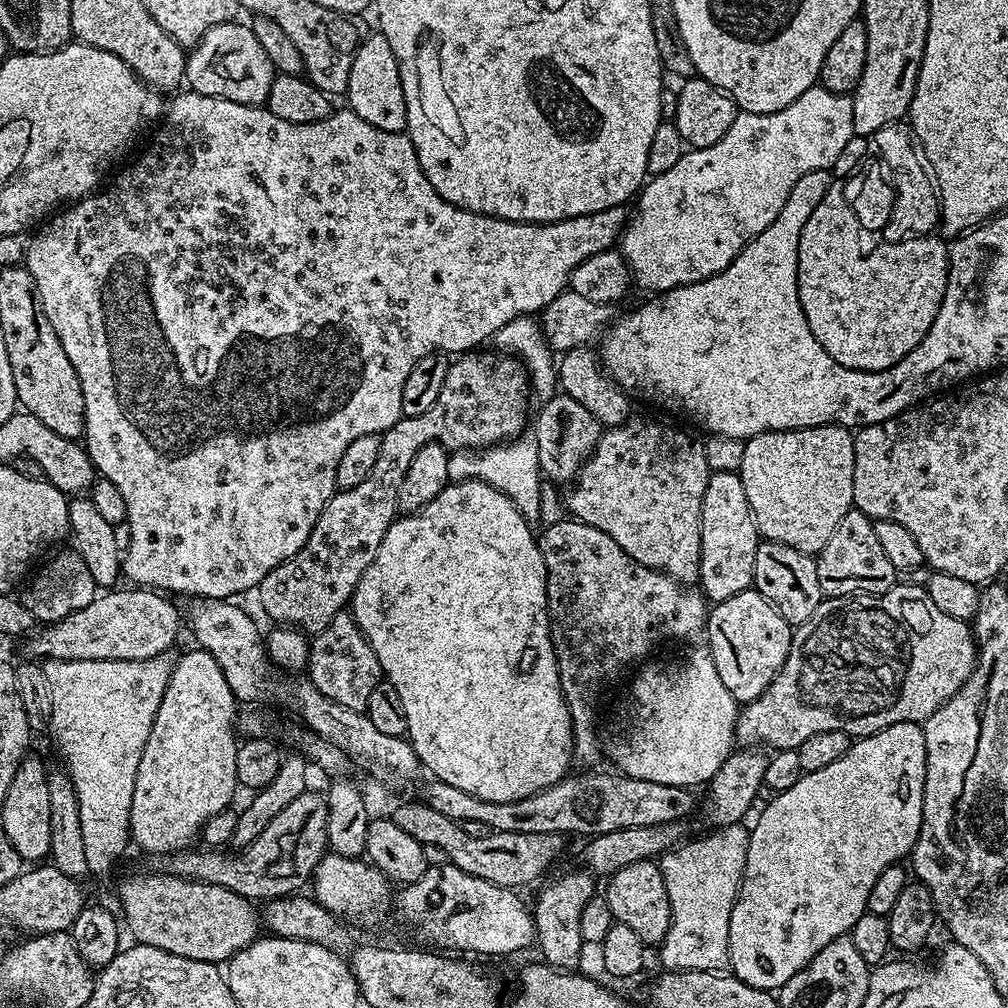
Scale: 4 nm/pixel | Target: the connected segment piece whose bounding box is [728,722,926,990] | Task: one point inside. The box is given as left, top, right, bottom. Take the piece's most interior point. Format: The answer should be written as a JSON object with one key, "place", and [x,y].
{"place":[816,850]}

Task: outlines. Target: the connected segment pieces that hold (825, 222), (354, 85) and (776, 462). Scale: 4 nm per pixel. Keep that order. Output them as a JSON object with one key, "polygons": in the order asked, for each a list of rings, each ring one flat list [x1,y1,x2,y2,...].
{"polygons":[[[836,186,829,187,822,202,814,206,814,214,806,218,806,226,802,226,796,275,798,298,814,338,830,358,848,369,881,372,906,358,926,338,946,294,950,248,936,234,913,235,892,243,877,242,873,248,863,248,860,236,862,229,849,197,843,196]],[[376,30,373,36,359,41,356,53,350,66,350,82,346,93,347,107,358,118,370,122,370,126,378,126,378,130,387,132,404,132,408,127,406,118,406,98,402,94,402,78,398,70,398,62,394,58,394,50,390,50,390,42]],[[819,424,816,428,787,428,785,432,749,436,744,441,738,475,764,540,818,554,830,542,834,526,854,506,853,433,839,424]]]}

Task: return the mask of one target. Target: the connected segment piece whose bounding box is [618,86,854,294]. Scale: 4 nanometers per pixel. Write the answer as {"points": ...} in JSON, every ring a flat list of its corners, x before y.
{"points":[[814,86,810,90,806,90,806,94,802,94,794,102,790,102,790,106,777,112,754,114,753,112,737,111,730,130,726,130,726,134,718,142,714,142,714,146,685,151,684,156,678,158,678,163,670,166,670,170,651,177,635,197,636,209,630,212,618,237,619,255,634,281,635,287,637,284,638,287,652,292,648,294,659,294,675,288,686,287,688,284,697,284,726,270,726,266,730,266,730,262,734,262,734,258,741,250,754,237,762,234,762,230,766,230,766,226,770,226,770,222,774,222,774,218,778,218,778,214,782,214,782,206,786,206,786,198,790,198,790,190,794,190,798,178,802,178,802,174,810,174,810,170,831,169,847,153,848,144,852,139,854,139,854,106,851,95,831,92,829,88,823,86]]}

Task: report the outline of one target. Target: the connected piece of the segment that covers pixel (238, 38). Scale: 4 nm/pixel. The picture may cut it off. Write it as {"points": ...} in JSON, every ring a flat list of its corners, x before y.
{"points":[[232,23,216,24,206,30,199,43,187,53,184,80,191,91,203,96,215,96,239,104,263,105,272,85,274,69,251,27,247,23]]}

